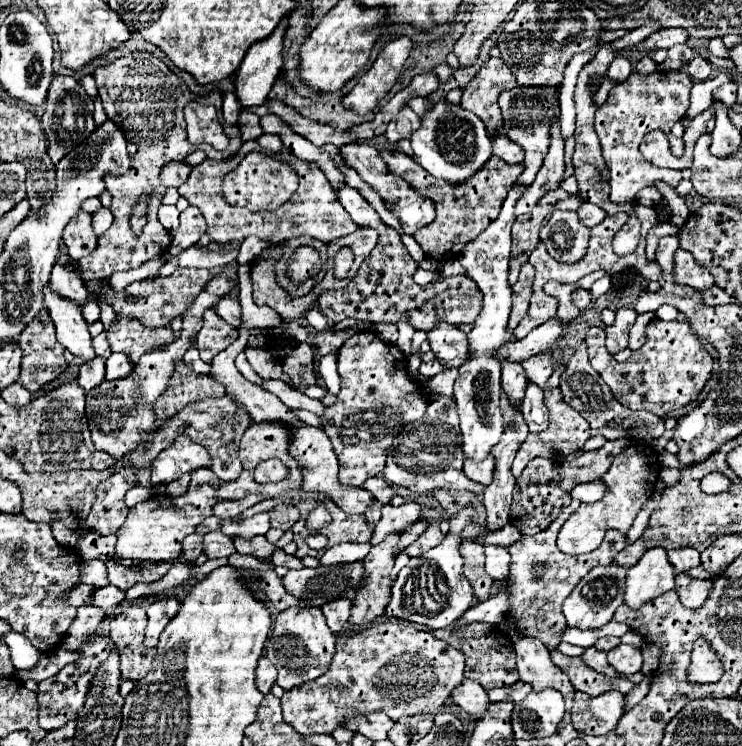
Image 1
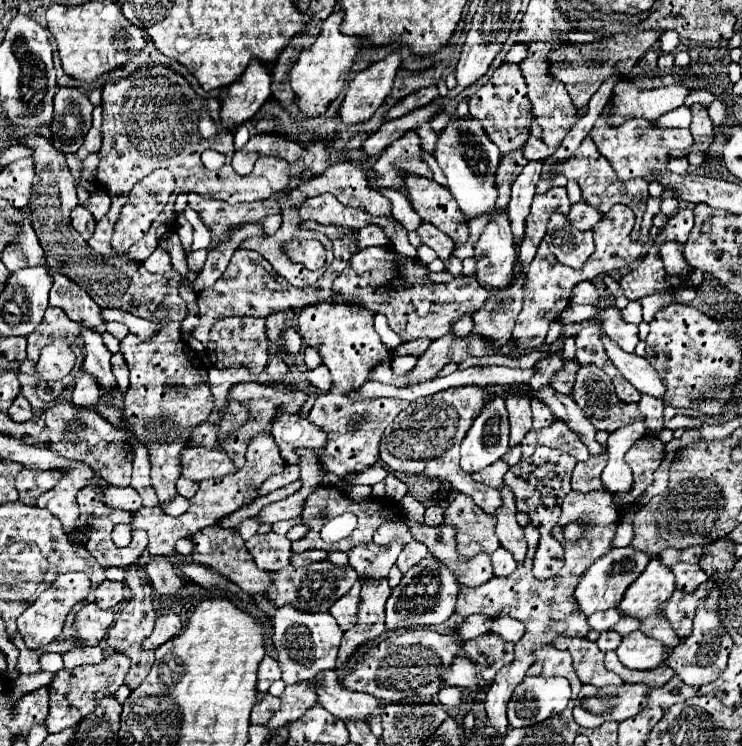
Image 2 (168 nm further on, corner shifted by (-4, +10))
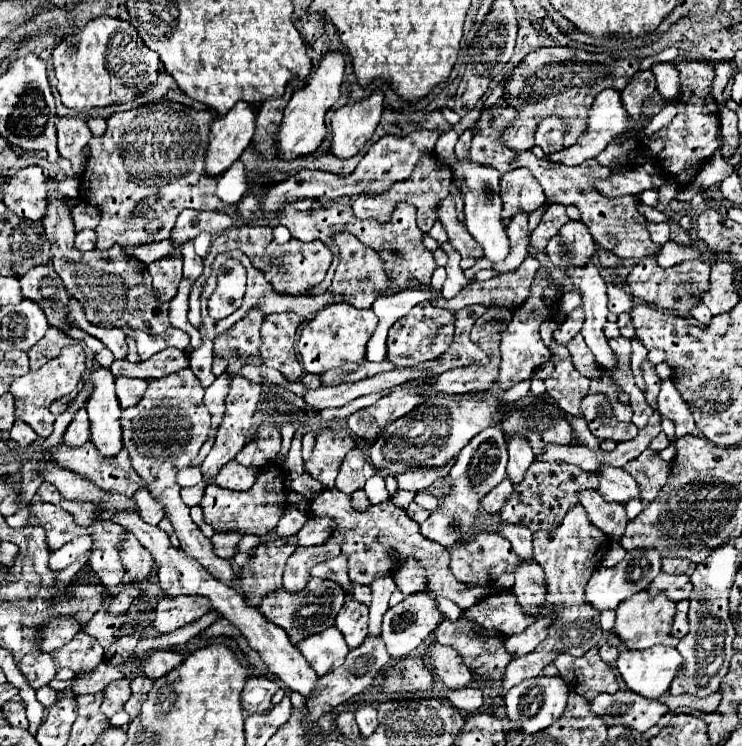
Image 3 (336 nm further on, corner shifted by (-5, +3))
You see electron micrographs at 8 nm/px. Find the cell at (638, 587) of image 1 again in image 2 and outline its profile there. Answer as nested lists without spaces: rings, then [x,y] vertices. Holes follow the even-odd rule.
[[[652,558],[646,570],[636,578],[636,582],[624,592],[624,600],[620,602],[620,612],[624,616],[640,620],[640,632],[652,636],[660,642],[666,642],[666,634],[658,634],[664,630],[662,618],[648,618],[660,614],[660,604],[668,600],[674,592],[674,574],[666,568],[658,558]]]

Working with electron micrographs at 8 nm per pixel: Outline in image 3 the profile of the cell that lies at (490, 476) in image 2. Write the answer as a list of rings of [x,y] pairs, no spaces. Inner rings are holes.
[[[503,479],[497,487],[493,487],[483,499],[481,499],[481,507],[487,513],[499,513],[501,507],[505,505],[505,499],[509,497],[509,493],[513,491],[513,483],[509,479]]]

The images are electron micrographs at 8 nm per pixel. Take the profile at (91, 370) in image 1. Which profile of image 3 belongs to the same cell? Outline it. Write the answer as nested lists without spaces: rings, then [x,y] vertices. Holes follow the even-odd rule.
[[[81,407],[75,415],[75,419],[71,421],[71,425],[65,431],[63,443],[73,443],[73,447],[79,447],[81,443],[85,443],[89,439],[89,417],[87,417],[87,409]]]

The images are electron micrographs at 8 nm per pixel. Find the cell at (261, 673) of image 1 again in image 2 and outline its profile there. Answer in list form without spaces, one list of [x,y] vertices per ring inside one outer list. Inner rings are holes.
[[[266,656],[266,658],[260,662],[260,666],[258,666],[256,690],[258,690],[260,694],[266,694],[268,688],[270,688],[270,684],[276,682],[276,680],[280,680],[280,666],[278,666],[278,662],[276,662],[274,658]]]

